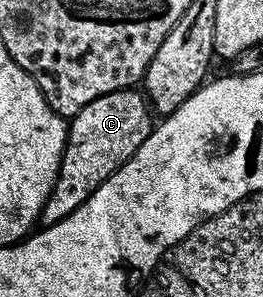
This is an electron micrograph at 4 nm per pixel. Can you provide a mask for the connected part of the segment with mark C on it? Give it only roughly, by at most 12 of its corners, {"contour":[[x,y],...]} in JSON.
{"contour":[[127,88],[69,119],[42,226],[67,218],[149,136]]}

